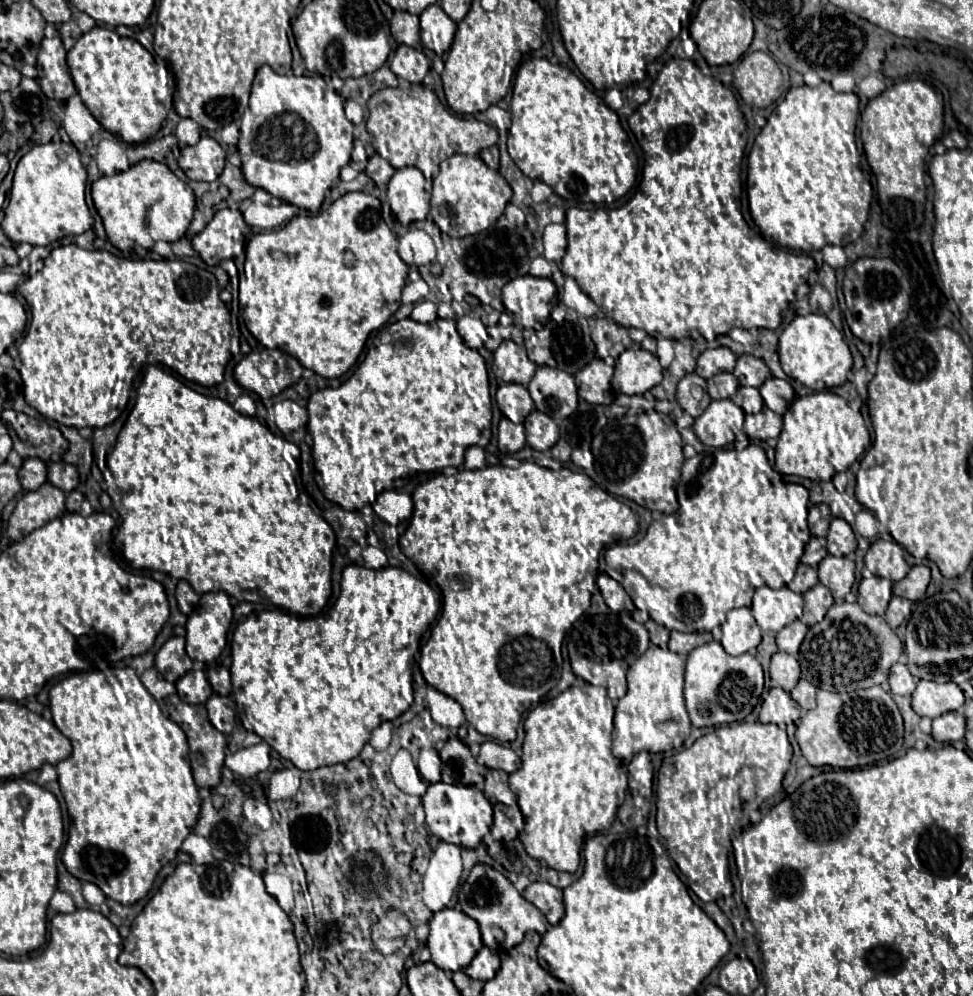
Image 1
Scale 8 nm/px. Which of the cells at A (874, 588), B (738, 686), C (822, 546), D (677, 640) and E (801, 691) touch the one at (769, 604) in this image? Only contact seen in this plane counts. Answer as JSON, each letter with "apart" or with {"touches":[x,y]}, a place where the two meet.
{"A":"apart","B":"apart","C":"apart","D":"apart","E":"apart"}

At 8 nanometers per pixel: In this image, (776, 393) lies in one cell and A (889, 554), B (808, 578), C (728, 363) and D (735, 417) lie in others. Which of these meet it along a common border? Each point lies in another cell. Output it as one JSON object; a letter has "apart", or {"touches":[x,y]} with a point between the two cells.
{"A":"apart","B":"apart","C":"apart","D":"apart"}

